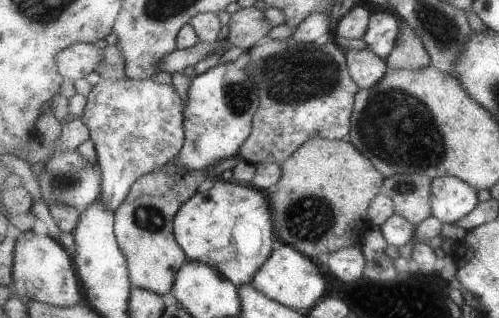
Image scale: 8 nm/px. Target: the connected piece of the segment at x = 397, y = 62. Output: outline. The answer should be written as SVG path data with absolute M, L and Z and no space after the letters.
M401 19L403 32L397 40L397 46L391 56L387 58L390 70L419 70L432 64L431 56L423 44L423 40L417 36L415 28L409 26L407 20Z

